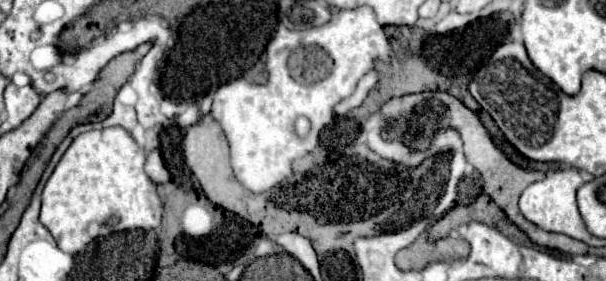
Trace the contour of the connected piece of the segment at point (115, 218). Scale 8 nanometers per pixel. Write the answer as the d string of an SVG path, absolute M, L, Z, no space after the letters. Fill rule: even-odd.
M108 127L100 131L86 131L78 135L62 155L52 177L42 191L40 223L52 233L64 253L80 253L96 237L128 229L158 229L162 217L162 201L156 193L156 183L144 171L146 153L126 129Z

